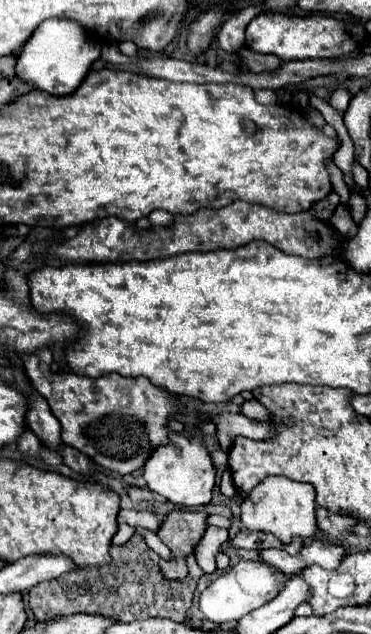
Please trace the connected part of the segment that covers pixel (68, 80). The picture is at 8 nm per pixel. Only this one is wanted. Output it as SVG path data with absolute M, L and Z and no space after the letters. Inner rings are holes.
M46 20L46 24L40 24L38 32L24 44L16 62L16 78L32 84L36 90L66 96L78 88L92 62L98 58L100 44L92 44L78 24L70 24L70 20Z

